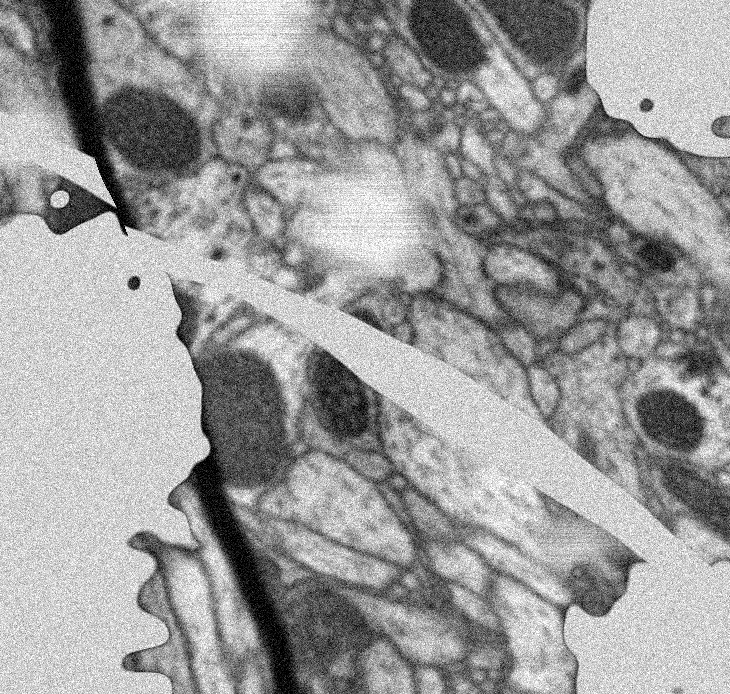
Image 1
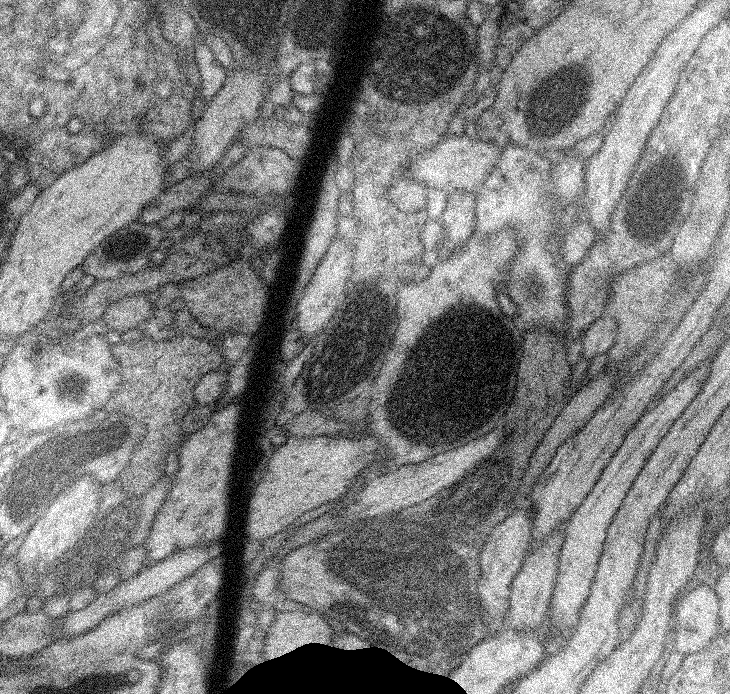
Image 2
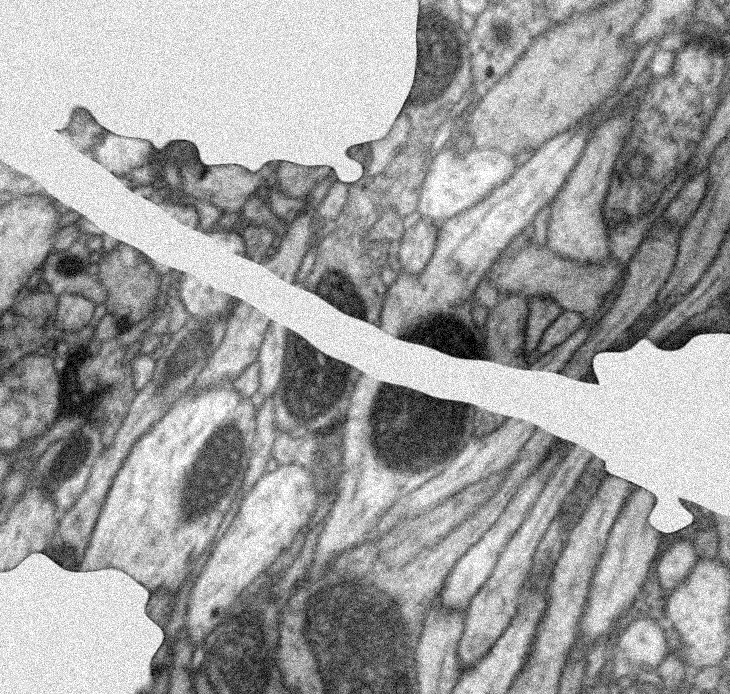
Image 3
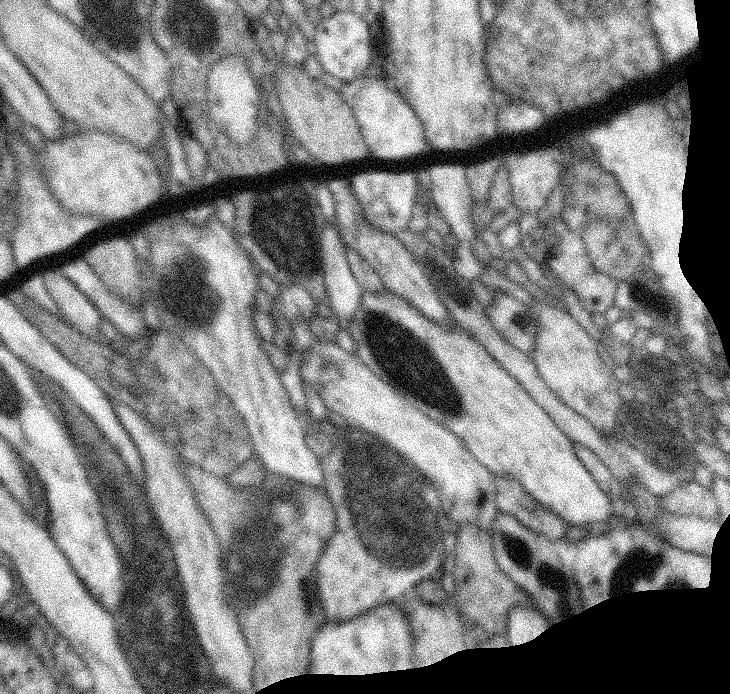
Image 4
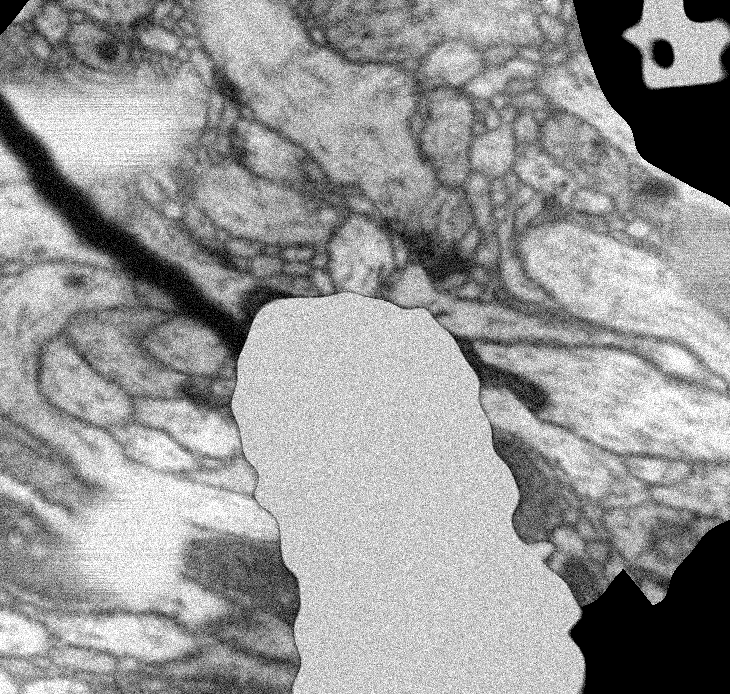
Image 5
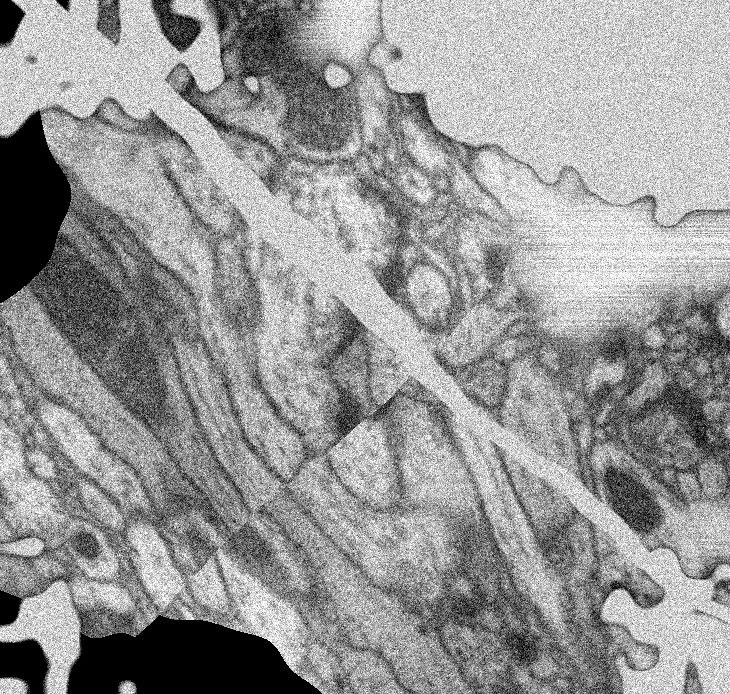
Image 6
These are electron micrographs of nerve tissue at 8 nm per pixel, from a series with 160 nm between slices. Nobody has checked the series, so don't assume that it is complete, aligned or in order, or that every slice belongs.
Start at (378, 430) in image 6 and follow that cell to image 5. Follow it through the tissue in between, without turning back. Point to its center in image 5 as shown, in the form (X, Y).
(66, 381)

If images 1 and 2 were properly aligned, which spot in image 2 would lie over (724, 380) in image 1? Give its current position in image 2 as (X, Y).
(16, 352)

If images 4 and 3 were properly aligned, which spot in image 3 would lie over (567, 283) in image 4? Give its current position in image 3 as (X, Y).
(35, 402)

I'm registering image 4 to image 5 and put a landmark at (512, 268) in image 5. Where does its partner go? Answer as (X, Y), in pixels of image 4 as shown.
(501, 301)

